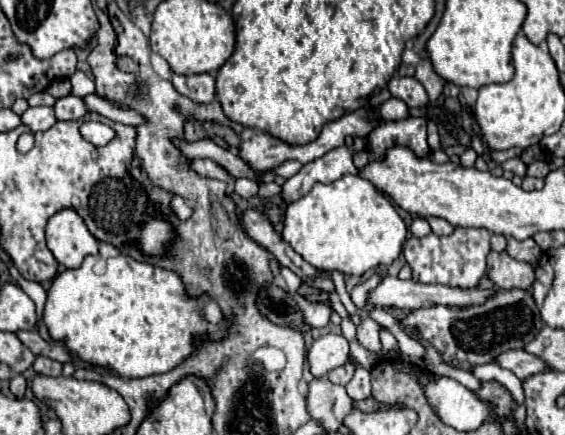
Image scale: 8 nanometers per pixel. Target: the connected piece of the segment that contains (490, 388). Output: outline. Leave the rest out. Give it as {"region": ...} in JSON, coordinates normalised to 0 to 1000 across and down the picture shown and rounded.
{"region":[[[857,878],[853,892],[842,901],[842,910],[871,924],[871,933],[878,933],[878,952],[892,952],[892,956],[906,956],[906,938],[913,933],[903,901],[881,878]]]}

